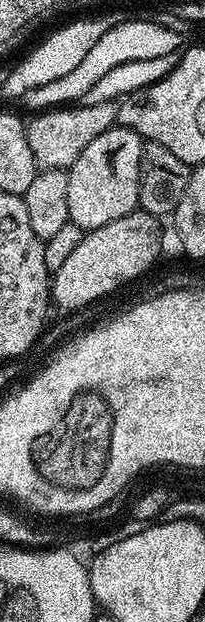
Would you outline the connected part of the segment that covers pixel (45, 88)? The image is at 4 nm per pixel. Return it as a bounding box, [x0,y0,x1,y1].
[21,20,186,111]

